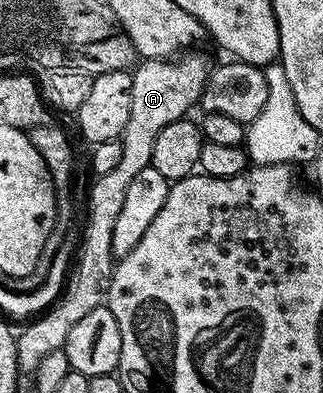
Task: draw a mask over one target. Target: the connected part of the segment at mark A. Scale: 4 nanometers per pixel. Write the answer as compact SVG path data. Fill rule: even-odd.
M185 53L180 57L172 59L141 59L140 62L132 68L131 74L131 113L127 117L125 132L119 136L119 142L123 149L123 154L119 157L119 162L111 173L96 176L92 181L93 188L89 191L89 220L85 223L85 240L80 240L79 250L75 255L75 262L65 280L61 294L52 303L40 317L26 322L25 328L19 331L17 340L17 365L22 372L36 372L37 366L47 357L47 353L59 351L64 348L67 341L67 333L75 329L75 324L82 317L87 317L91 309L102 306L106 302L107 292L109 290L109 280L113 277L113 268L115 266L115 256L113 254L113 234L115 233L115 221L119 218L119 209L123 209L123 201L127 197L127 188L131 186L131 181L139 177L142 169L147 169L153 162L153 150L155 149L155 137L167 129L175 121L186 118L190 114L192 107L196 108L201 101L201 94L205 88L205 82L209 79L211 63L208 63L201 55L197 53Z

